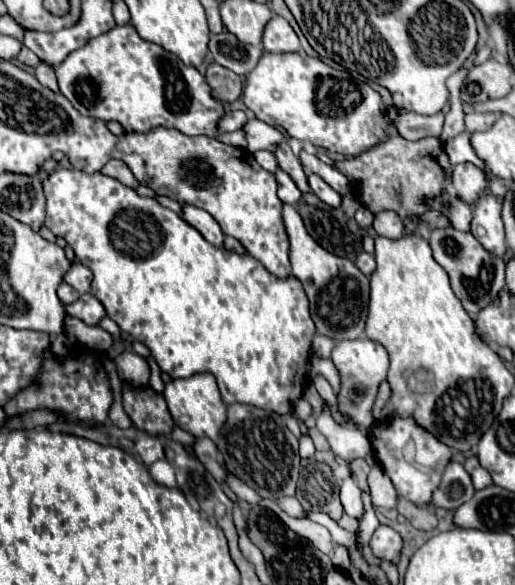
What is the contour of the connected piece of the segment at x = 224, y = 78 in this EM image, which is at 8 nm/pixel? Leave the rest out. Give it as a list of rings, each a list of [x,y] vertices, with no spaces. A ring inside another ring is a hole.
[[[211,63],[207,67],[205,77],[207,77],[207,83],[213,89],[213,95],[223,103],[231,103],[243,93],[241,77],[235,75],[233,71],[227,71],[225,67],[219,67],[217,63]]]

